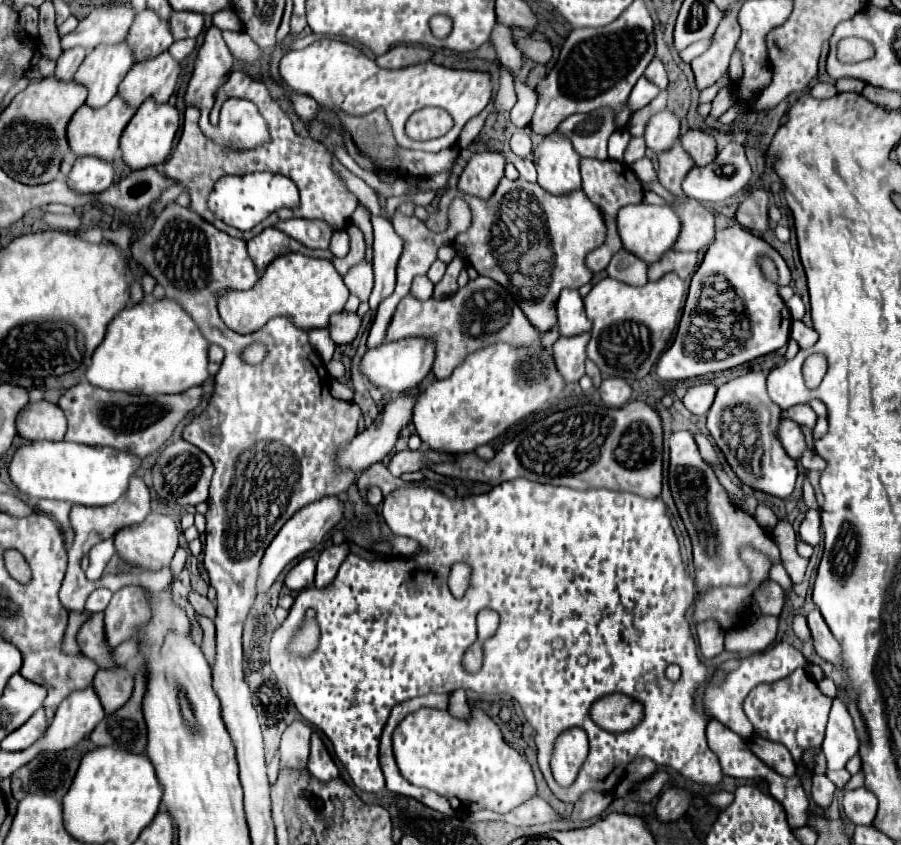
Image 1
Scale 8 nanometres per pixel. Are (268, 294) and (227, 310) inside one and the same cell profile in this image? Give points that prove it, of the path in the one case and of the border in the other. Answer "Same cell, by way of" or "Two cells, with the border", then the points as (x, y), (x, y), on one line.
Same cell, by way of (248, 307)

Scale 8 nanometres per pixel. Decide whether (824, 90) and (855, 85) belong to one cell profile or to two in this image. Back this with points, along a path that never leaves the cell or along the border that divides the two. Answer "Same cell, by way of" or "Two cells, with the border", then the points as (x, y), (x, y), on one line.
Two cells, with the border (835, 82), (835, 86), (837, 87), (838, 93)

